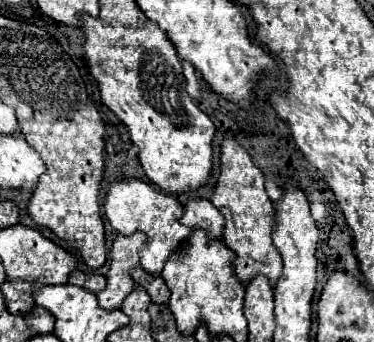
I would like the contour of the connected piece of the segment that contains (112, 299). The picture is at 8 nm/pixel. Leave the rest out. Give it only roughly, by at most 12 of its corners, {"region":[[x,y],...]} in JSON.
{"region":[[118,233],[110,249],[106,289],[98,303],[120,309],[132,291],[130,269],[146,235]]}

